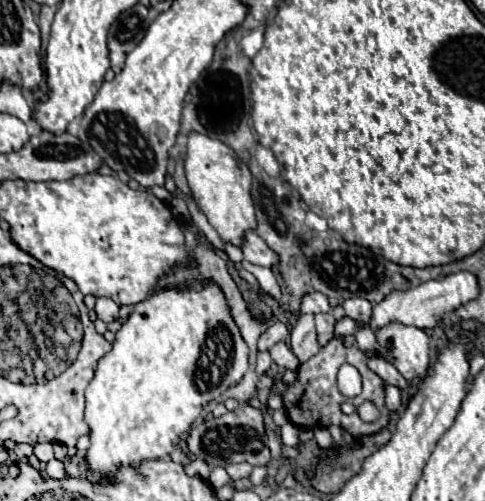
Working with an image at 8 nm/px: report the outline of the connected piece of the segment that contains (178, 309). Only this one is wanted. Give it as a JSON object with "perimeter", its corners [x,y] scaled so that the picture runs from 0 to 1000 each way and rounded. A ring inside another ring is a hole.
{"perimeter":[[[406,559],[390,579],[320,575],[303,599],[274,611],[274,623],[237,667],[229,703],[204,719],[196,750],[179,770],[175,842],[188,854],[188,894],[179,898],[184,938],[192,946],[233,946],[249,926],[266,930],[348,910],[419,810],[501,758],[513,735],[509,715],[513,695],[447,567]]]}

